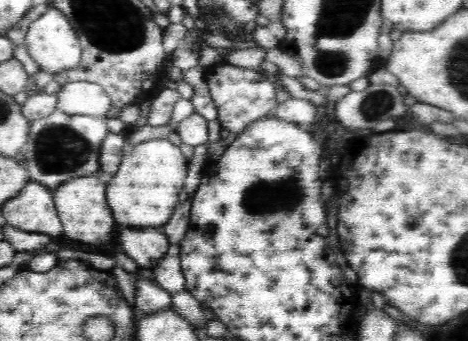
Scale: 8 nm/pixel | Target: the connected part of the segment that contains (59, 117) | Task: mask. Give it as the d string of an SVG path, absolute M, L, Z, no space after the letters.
M58 109L48 117L31 122L28 141L21 149L29 179L54 189L65 181L96 173L101 143L109 133L105 117L68 115Z

